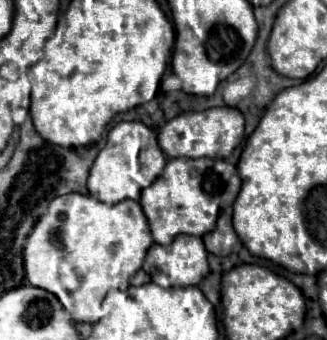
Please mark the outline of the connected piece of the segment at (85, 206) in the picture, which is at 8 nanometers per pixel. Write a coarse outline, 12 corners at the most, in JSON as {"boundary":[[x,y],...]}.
{"boundary":[[56,197],[24,245],[30,285],[96,323],[152,245],[140,203]]}

